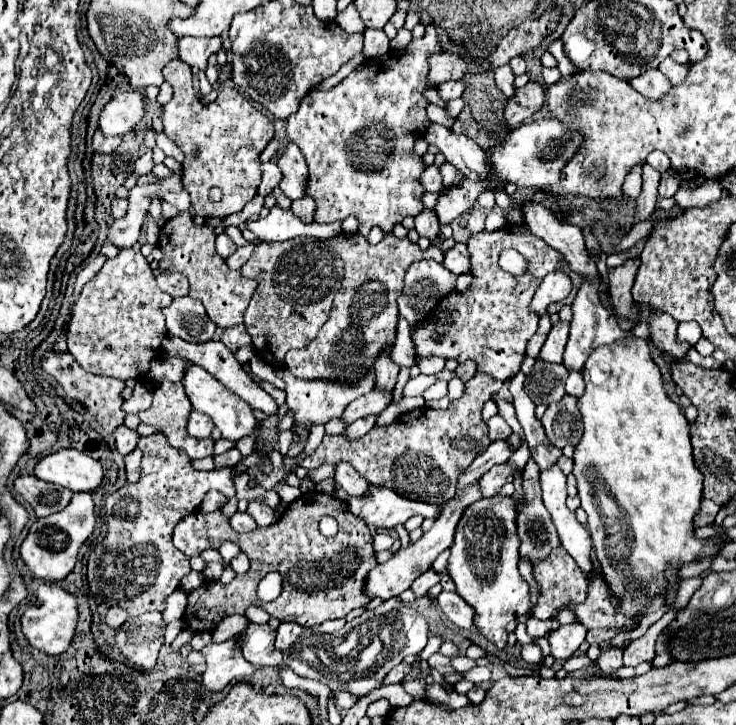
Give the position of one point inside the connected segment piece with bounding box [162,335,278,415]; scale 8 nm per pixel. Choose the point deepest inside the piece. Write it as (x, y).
(214, 357)

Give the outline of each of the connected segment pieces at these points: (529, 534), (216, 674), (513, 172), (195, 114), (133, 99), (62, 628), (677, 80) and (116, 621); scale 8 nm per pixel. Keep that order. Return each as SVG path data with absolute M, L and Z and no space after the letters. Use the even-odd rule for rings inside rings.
M528 461L524 467L524 495L526 503L518 505L518 537L520 537L520 555L536 561L552 549L558 547L558 533L550 521L550 513L542 505L542 489L538 481L538 465Z
M238 635L224 643L208 643L202 651L206 655L204 685L210 691L220 691L232 681L248 679L254 673L254 665L242 657L242 651L236 647Z
M540 119L524 123L518 129L512 129L510 137L502 141L502 145L494 149L494 153L488 153L488 157L490 161L494 161L494 165L498 165L498 173L502 173L506 181L516 183L520 189L524 187L544 189L560 179L562 165L566 165L582 145L584 139L576 129L566 129L556 119Z
M178 59L166 65L164 79L174 89L174 95L164 105L162 113L164 133L186 155L182 165L182 183L184 189L190 193L196 215L224 217L240 213L242 207L258 191L262 179L260 155L274 139L274 123L246 97L230 87L222 87L214 103L202 105L194 93L190 67ZM212 187L218 187L222 191L222 199L218 203L212 203L208 197Z
M140 91L116 93L114 99L102 109L98 125L106 135L126 135L146 115L144 95Z
M42 583L40 585L40 601L30 605L22 615L22 631L32 647L48 653L48 655L60 655L64 653L74 639L76 623L78 623L78 603L76 597L58 587L56 583Z
M666 57L666 59L660 63L658 69L670 79L672 85L680 85L680 83L684 83L686 73L688 73L688 65L680 65L680 63L676 63L672 57Z
M112 607L110 611L108 611L108 615L106 615L106 625L108 627L112 627L112 629L120 629L124 623L126 623L126 619L128 619L128 613L122 609L122 607Z

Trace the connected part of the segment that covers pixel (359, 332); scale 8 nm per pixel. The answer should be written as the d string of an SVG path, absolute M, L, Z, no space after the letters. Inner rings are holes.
M360 233L338 235L325 240L329 247L344 259L344 281L342 289L334 297L330 319L320 329L318 337L306 349L292 349L286 353L286 369L300 379L358 379L374 365L374 357L382 347L394 343L398 323L398 293L404 287L404 275L414 261L433 259L443 262L444 252L431 245L420 251L418 245L410 243L408 237L396 239L392 233L384 235L378 245L370 245Z

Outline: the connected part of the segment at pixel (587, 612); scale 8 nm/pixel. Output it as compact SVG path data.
M594 571L592 577L590 577L586 601L582 605L570 605L570 609L576 613L578 621L586 629L620 627L624 631L632 631L636 627L634 621L626 621L624 617L620 617L620 613L614 613L614 605L610 601L606 583L602 581L602 575L598 571Z

